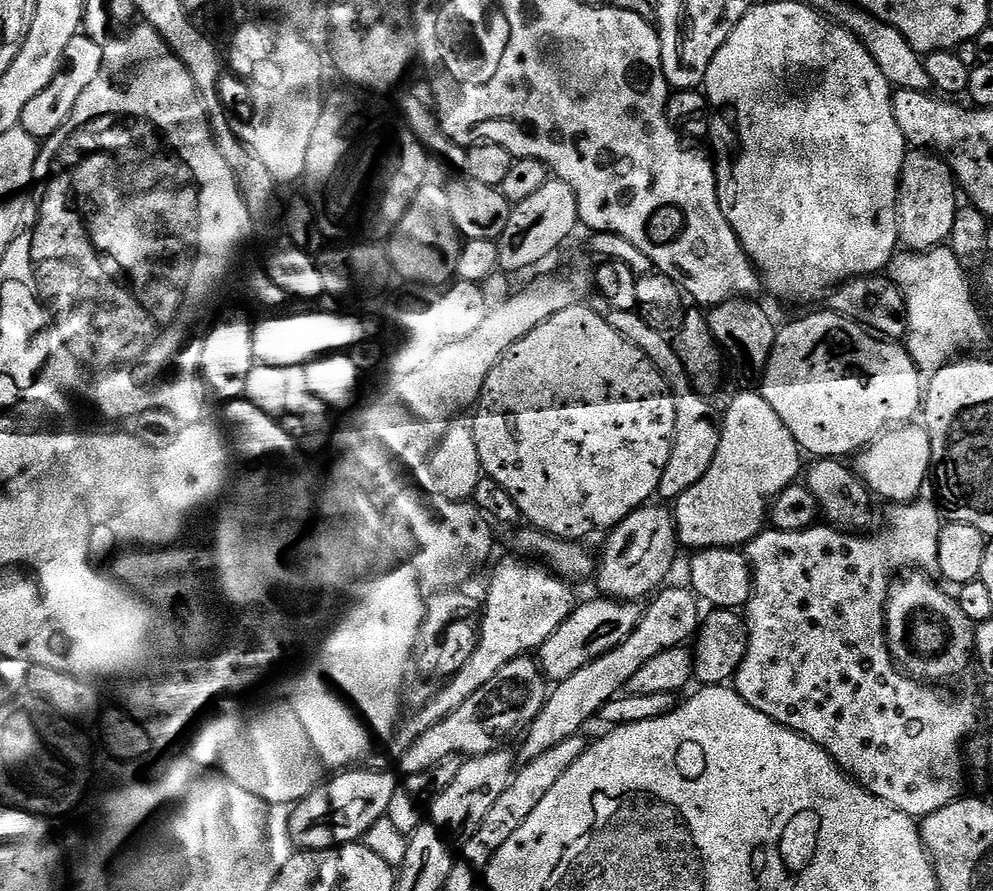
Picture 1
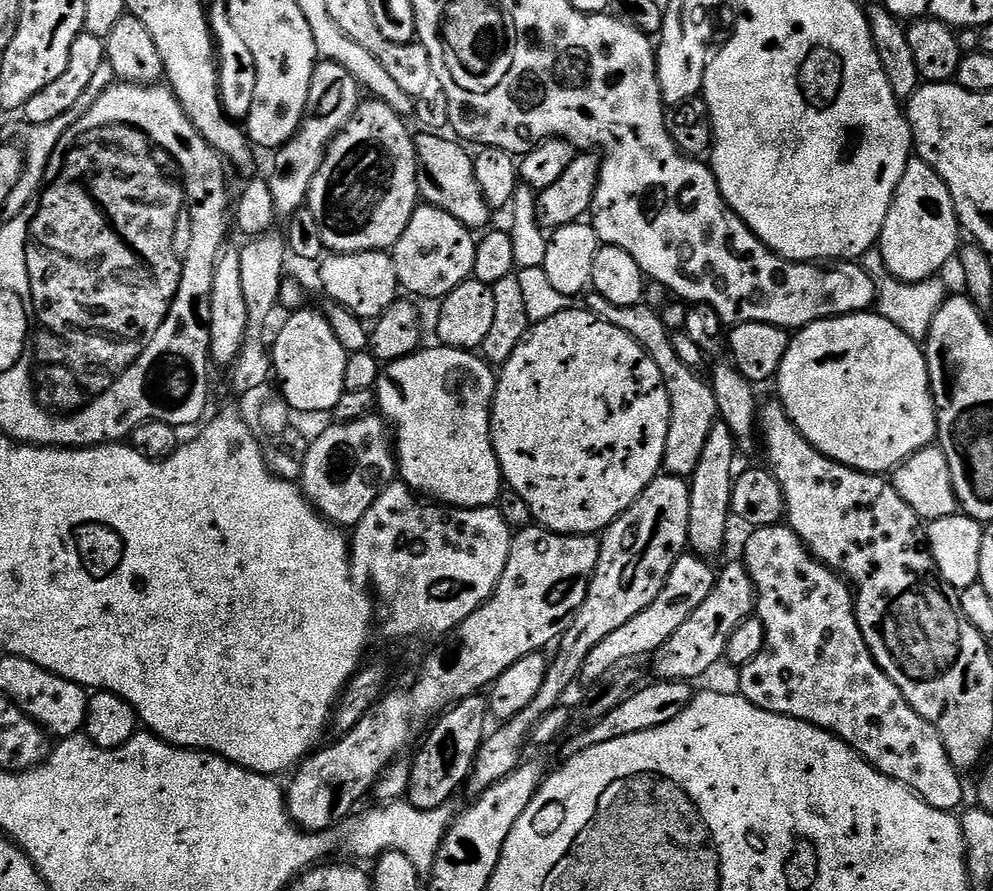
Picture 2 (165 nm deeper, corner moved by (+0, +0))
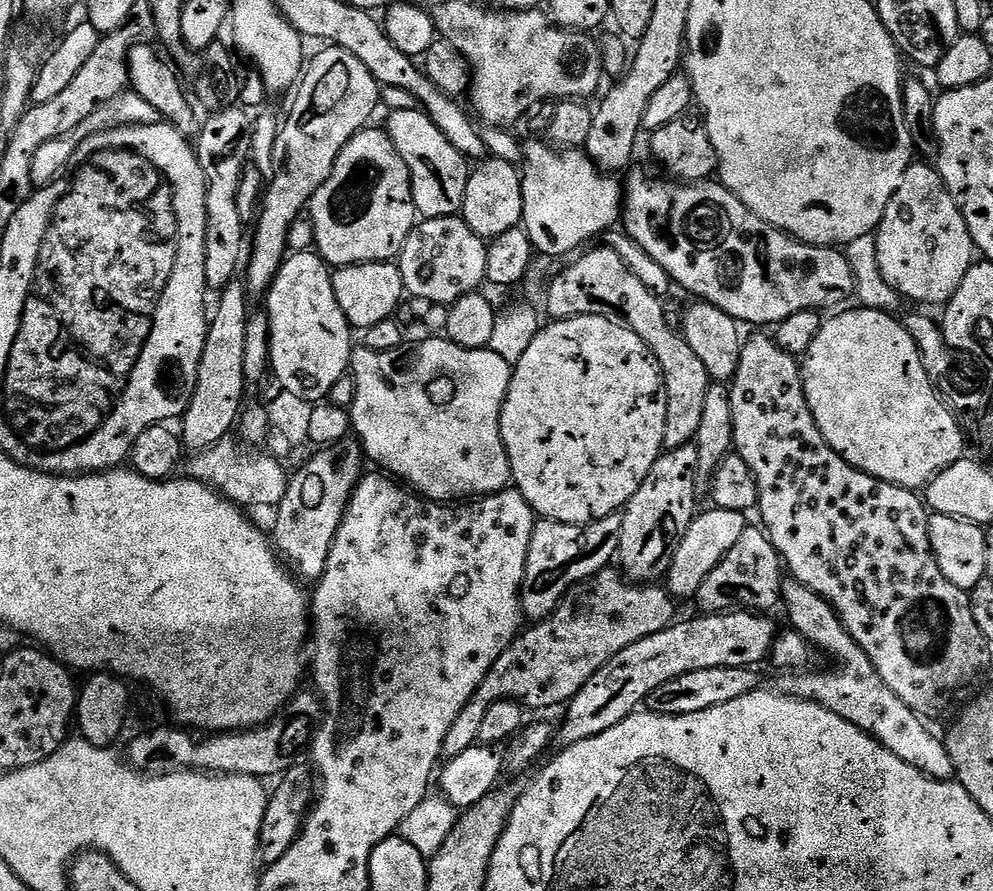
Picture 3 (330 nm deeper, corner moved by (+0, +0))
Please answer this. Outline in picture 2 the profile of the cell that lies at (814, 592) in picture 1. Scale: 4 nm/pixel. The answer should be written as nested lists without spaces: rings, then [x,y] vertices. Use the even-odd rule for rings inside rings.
[[[787,523],[754,528],[747,533],[742,563],[756,587],[755,615],[764,627],[764,649],[740,672],[739,695],[767,712],[798,718],[832,732],[882,774],[902,782],[930,806],[952,812],[964,800],[961,773],[950,762],[942,738],[922,714],[915,712],[894,682],[878,666],[862,638],[856,617],[856,598],[839,572],[815,560],[812,552]]]

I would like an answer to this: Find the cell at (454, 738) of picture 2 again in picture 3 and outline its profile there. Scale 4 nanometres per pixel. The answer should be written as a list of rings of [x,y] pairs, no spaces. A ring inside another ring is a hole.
[[[612,566],[576,585],[564,595],[547,620],[533,623],[529,632],[521,631],[498,662],[494,662],[462,714],[458,714],[454,726],[450,726],[444,756],[451,758],[462,754],[462,750],[470,750],[478,741],[478,730],[486,710],[503,700],[523,701],[528,684],[532,684],[534,707],[567,705],[614,654],[626,650],[626,646],[634,646],[634,642],[642,642],[642,638],[650,634],[658,634],[673,623],[677,619],[676,607],[677,601],[667,587],[633,584]]]

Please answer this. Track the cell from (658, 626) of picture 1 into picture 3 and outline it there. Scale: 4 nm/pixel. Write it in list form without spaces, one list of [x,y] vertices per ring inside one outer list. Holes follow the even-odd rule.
[[[715,506],[709,509],[709,512],[701,511],[693,516],[690,530],[686,530],[686,538],[682,538],[672,564],[668,568],[666,587],[680,602],[691,601],[696,592],[702,590],[702,582],[710,578],[710,570],[714,570],[714,566],[718,566],[718,562],[722,562],[722,558],[726,558],[726,554],[734,550],[734,545],[738,542],[738,538],[742,538],[746,527],[745,513],[722,510]]]

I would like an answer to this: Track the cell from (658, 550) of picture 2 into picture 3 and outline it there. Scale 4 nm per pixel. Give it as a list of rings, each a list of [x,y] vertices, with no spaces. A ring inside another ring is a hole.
[[[695,443],[665,451],[654,462],[642,486],[628,499],[622,509],[622,542],[618,553],[618,568],[631,583],[651,585],[667,577],[674,554],[690,530],[690,522],[697,515],[696,475],[698,450]]]

